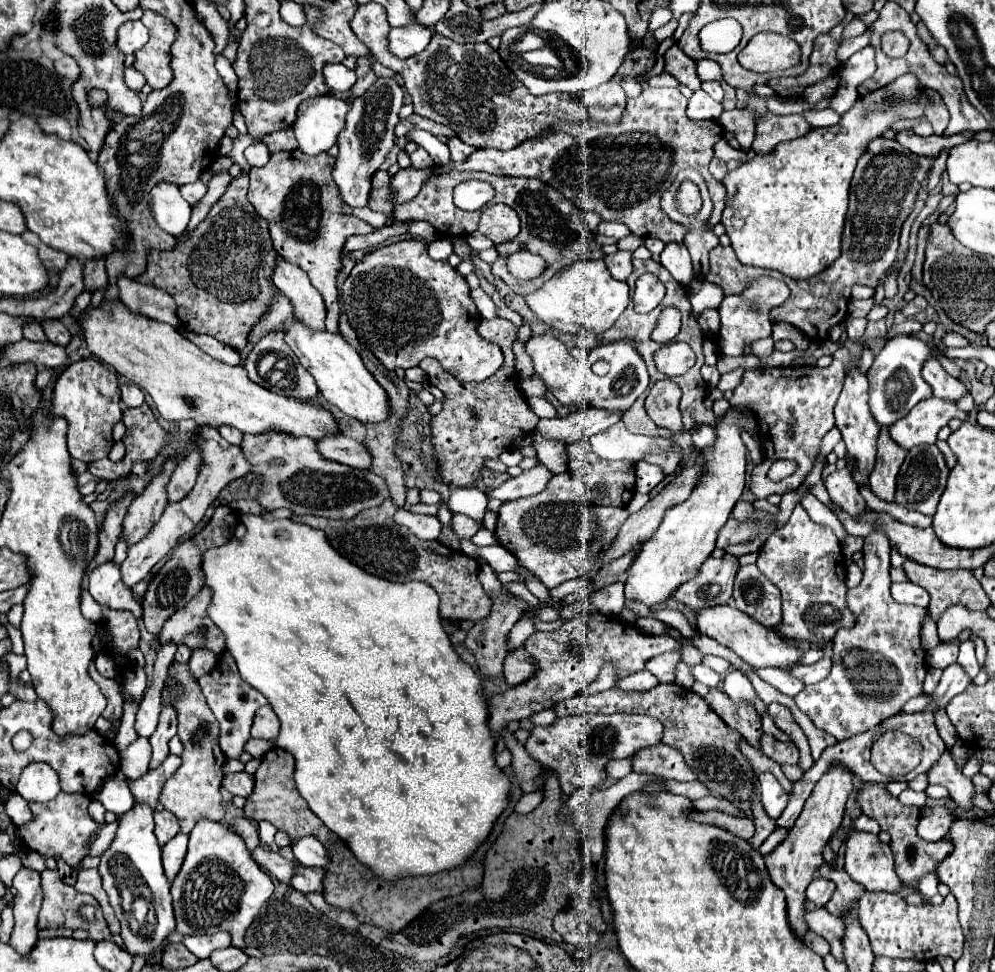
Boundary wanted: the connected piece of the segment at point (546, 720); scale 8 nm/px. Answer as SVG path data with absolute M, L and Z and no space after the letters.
M552 707L550 709L544 709L544 711L538 711L530 719L532 719L534 725L550 725L556 719L556 713L552 713L552 711L554 711Z

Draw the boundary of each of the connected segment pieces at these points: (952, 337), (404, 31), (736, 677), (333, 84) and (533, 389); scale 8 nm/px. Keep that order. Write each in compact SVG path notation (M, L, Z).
M956 332L946 334L942 338L942 341L946 347L953 347L953 348L965 347L966 345L970 344L965 337Z
M412 23L412 25L404 25L404 27L394 27L390 31L390 51L396 57L412 57L420 51L426 49L426 45L432 39L432 29Z
M734 669L734 671L730 671L730 673L726 675L722 691L724 691L734 703L742 703L742 701L750 703L750 705L756 709L758 717L762 717L762 715L766 713L766 707L762 707L764 703L758 699L754 687L750 685L750 681L748 681L744 675L740 675L740 671Z
M338 63L338 65L326 65L324 67L324 81L326 81L326 85L332 91L340 91L340 93L348 91L352 87L354 79L356 79L354 71L350 71L348 67L344 67L342 63Z
M538 375L534 379L530 379L530 381L522 381L520 385L522 385L524 395L528 395L528 397L544 397L544 393L546 393L546 389L544 389L542 381L538 379Z

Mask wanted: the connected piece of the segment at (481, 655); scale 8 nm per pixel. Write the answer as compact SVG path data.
M494 599L488 619L478 621L464 641L466 649L474 653L480 675L490 677L502 673L502 661L506 657L506 635L526 609L524 599L510 599L508 603Z

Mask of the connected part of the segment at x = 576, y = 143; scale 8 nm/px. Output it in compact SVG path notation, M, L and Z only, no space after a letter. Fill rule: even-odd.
M646 87L636 99L628 99L624 117L618 125L602 125L602 123L558 123L552 129L544 131L542 135L528 139L520 143L518 147L510 151L498 151L498 149L476 149L468 159L464 161L450 161L446 165L432 165L426 169L400 169L392 177L392 191L394 191L394 205L406 203L412 197L418 195L420 187L432 177L432 175L444 175L450 171L484 171L492 175L506 175L506 177L534 177L540 179L546 185L552 185L558 189L568 201L572 201L576 207L584 211L594 211L598 213L604 221L618 221L628 225L628 229L638 235L638 237L656 237L662 239L664 243L682 243L684 239L684 229L682 225L676 225L674 221L668 221L664 213L660 213L660 193L668 189L680 169L692 167L696 169L710 191L710 199L714 203L714 211L710 217L710 225L718 225L724 205L726 205L726 193L724 185L716 181L710 171L708 163L714 157L714 143L722 139L724 131L716 121L692 121L686 117L686 105L688 99L678 91L678 89L656 89L656 87Z

